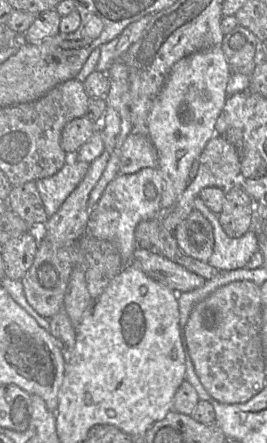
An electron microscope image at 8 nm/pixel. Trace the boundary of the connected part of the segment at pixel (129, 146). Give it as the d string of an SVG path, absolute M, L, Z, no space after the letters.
M130 133L122 145L119 174L133 174L144 168L158 167L158 152L150 138Z

